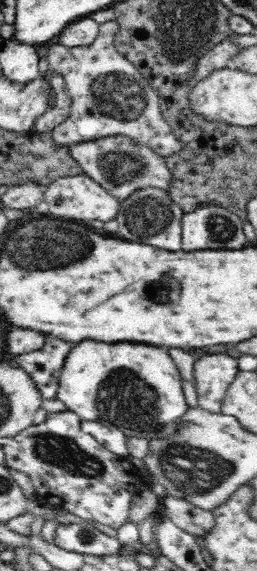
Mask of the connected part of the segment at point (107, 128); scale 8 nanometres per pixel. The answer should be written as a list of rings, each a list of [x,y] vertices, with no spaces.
[[[113,19],[98,26],[98,35],[90,46],[66,48],[53,45],[47,53],[49,73],[59,73],[65,82],[65,92],[71,98],[71,113],[65,122],[57,124],[51,135],[59,145],[97,140],[123,134],[148,144],[164,157],[181,148],[172,128],[162,116],[158,94],[126,57],[116,49],[119,23]]]

